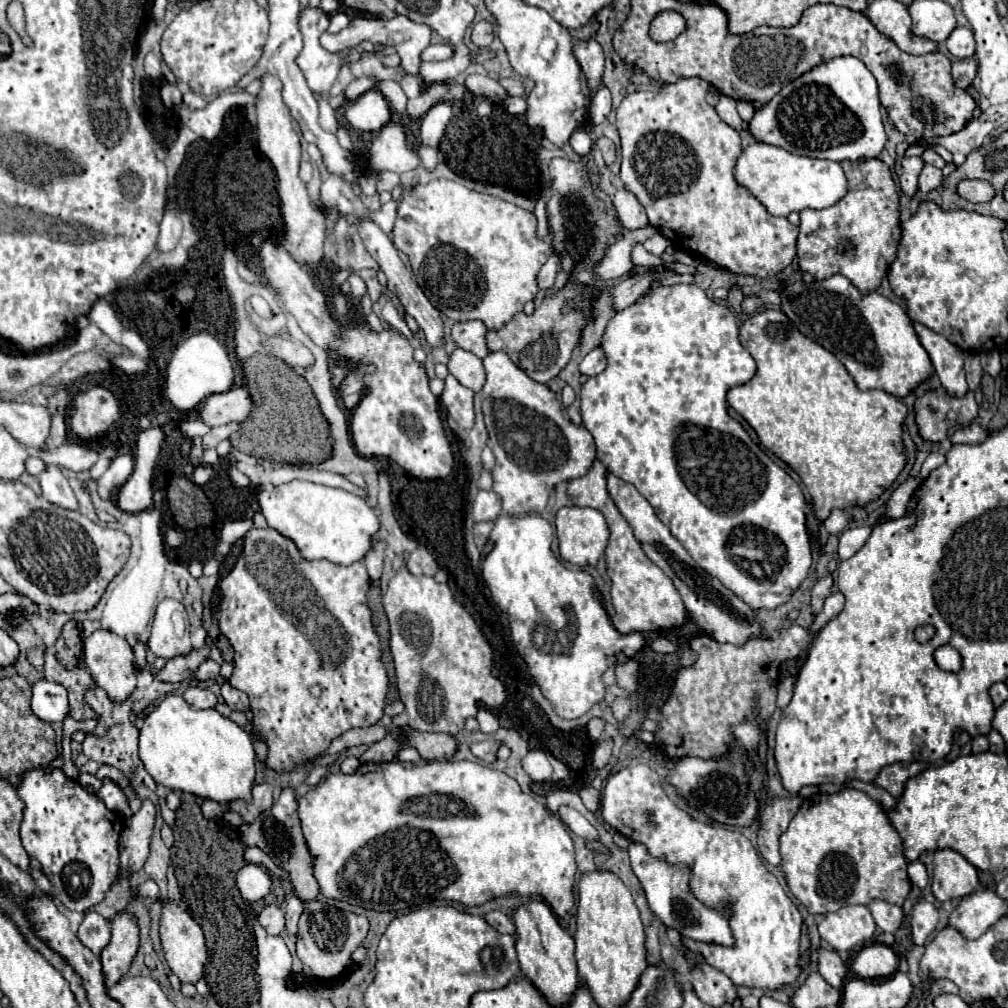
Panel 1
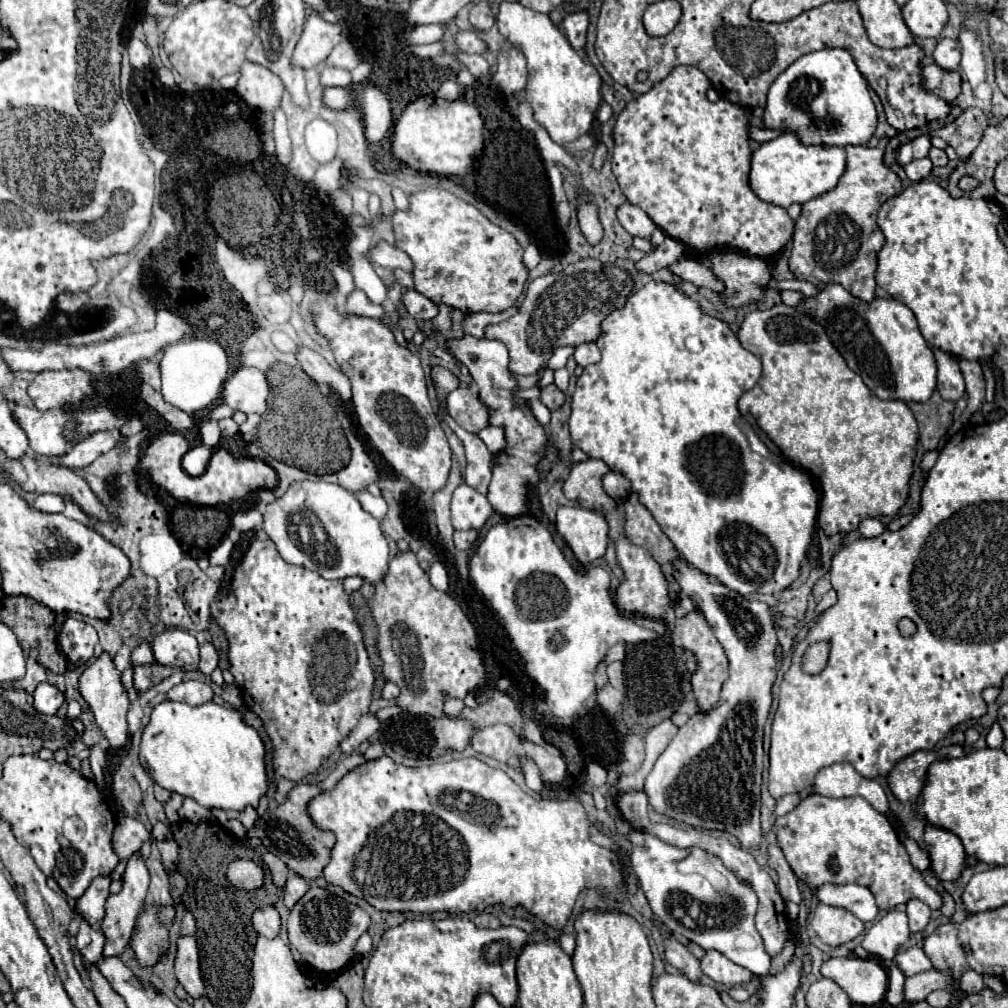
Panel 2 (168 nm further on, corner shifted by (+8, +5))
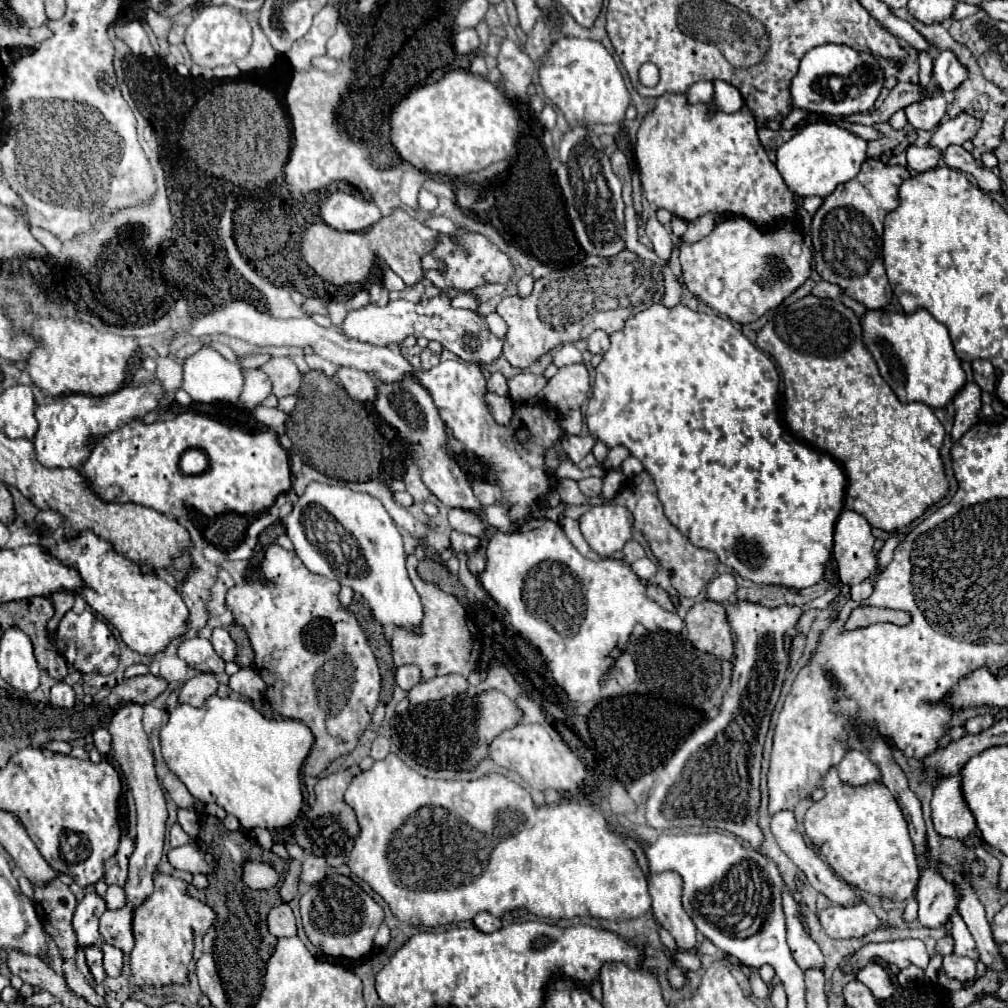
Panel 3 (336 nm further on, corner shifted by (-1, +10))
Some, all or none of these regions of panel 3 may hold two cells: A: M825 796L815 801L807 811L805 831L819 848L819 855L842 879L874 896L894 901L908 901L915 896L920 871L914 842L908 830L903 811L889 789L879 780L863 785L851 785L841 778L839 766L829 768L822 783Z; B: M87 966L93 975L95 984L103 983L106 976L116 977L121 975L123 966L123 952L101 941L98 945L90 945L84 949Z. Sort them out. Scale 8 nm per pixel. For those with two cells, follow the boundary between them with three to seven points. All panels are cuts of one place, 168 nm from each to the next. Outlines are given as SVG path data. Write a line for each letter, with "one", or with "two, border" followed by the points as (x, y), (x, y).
A: one
B: two, border (98, 946), (102, 954), (102, 967), (106, 975)

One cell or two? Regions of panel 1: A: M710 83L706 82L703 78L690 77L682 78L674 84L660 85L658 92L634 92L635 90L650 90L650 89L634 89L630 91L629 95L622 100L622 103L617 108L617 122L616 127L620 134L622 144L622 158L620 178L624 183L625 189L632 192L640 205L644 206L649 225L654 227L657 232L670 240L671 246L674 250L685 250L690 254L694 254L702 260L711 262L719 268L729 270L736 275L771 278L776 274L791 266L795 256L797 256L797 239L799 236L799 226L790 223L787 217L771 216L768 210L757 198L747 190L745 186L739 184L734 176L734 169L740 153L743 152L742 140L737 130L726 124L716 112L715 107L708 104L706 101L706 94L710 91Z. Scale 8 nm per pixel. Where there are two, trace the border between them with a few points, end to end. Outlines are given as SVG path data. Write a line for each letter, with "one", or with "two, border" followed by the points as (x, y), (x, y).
A: one

